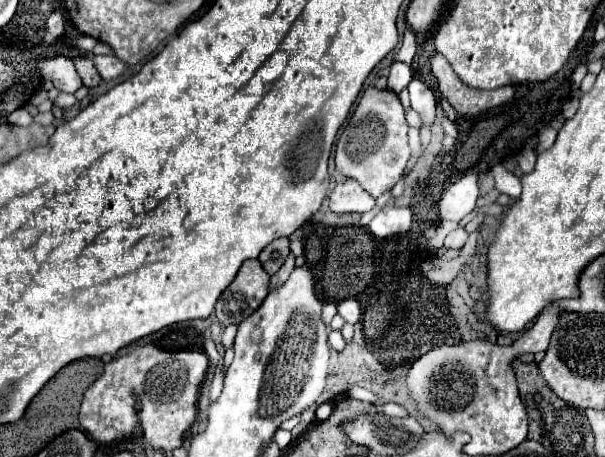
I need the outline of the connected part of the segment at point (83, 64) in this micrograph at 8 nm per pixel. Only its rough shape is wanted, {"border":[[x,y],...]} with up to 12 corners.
{"border":[[76,57],[86,87],[98,87],[102,79],[90,57]]}

